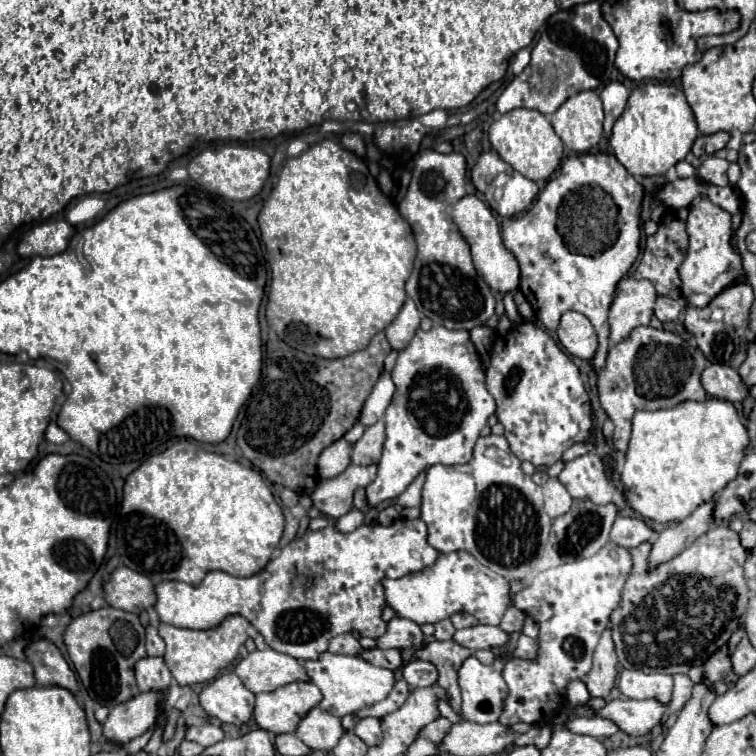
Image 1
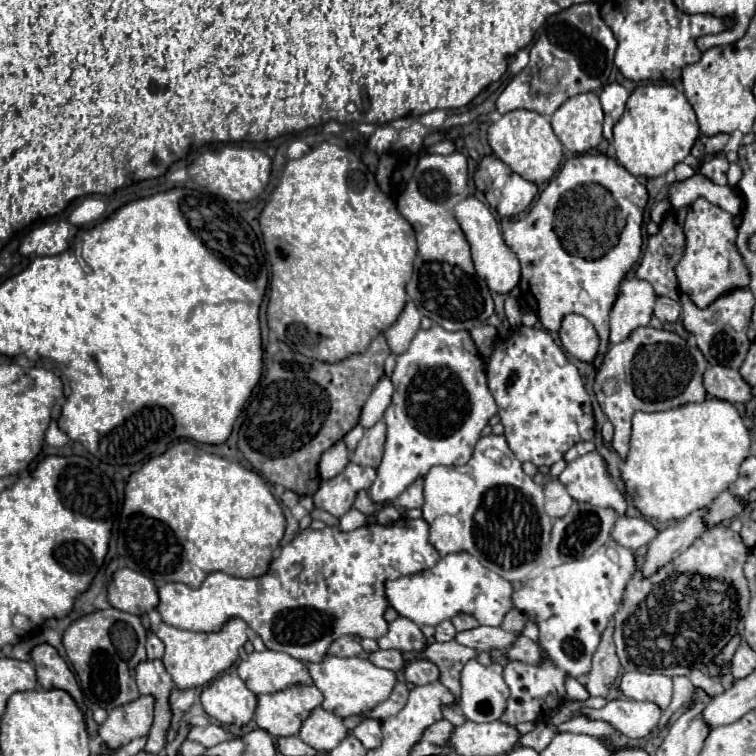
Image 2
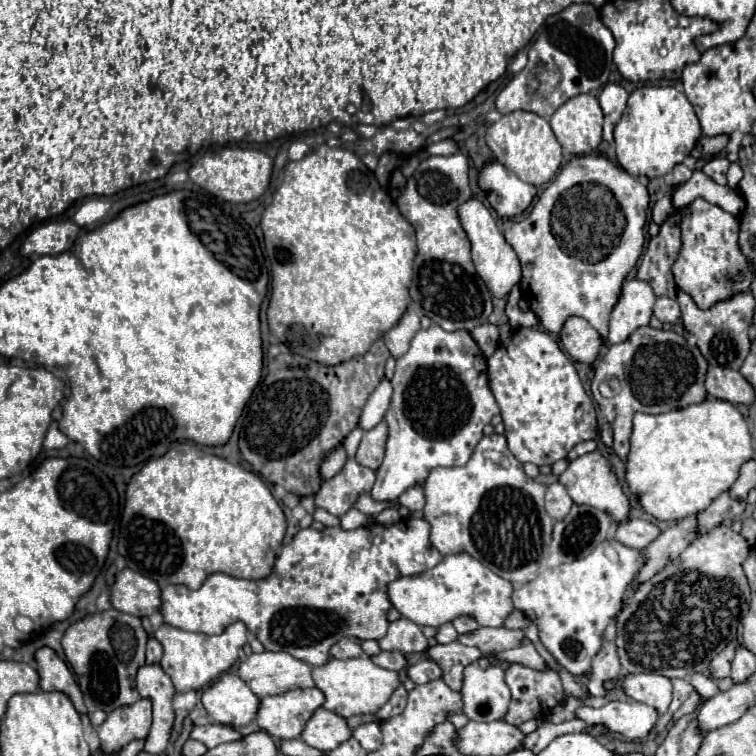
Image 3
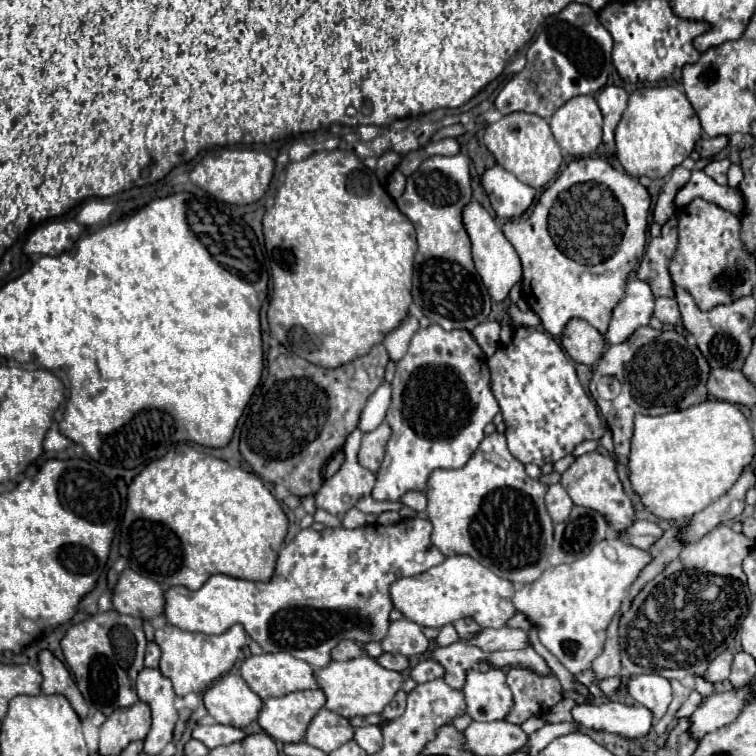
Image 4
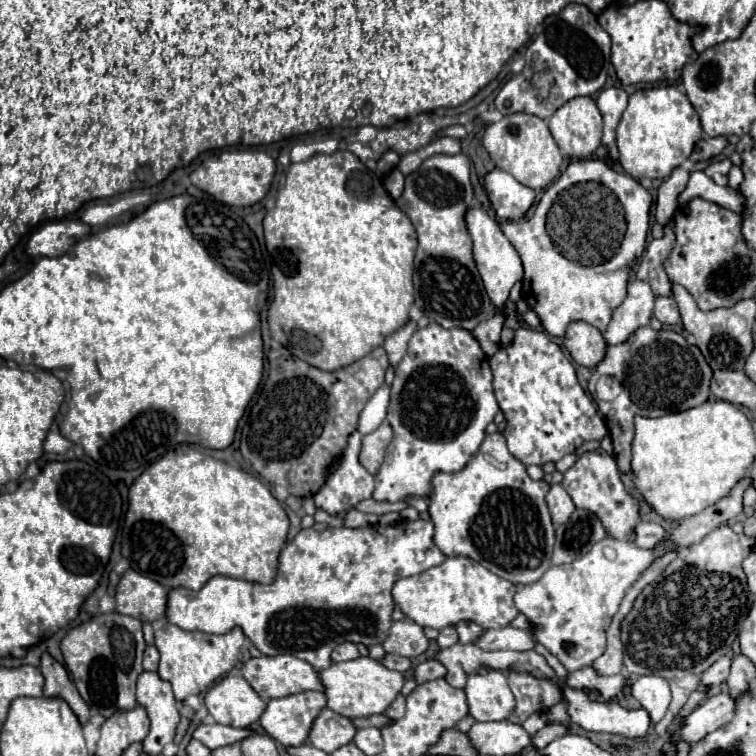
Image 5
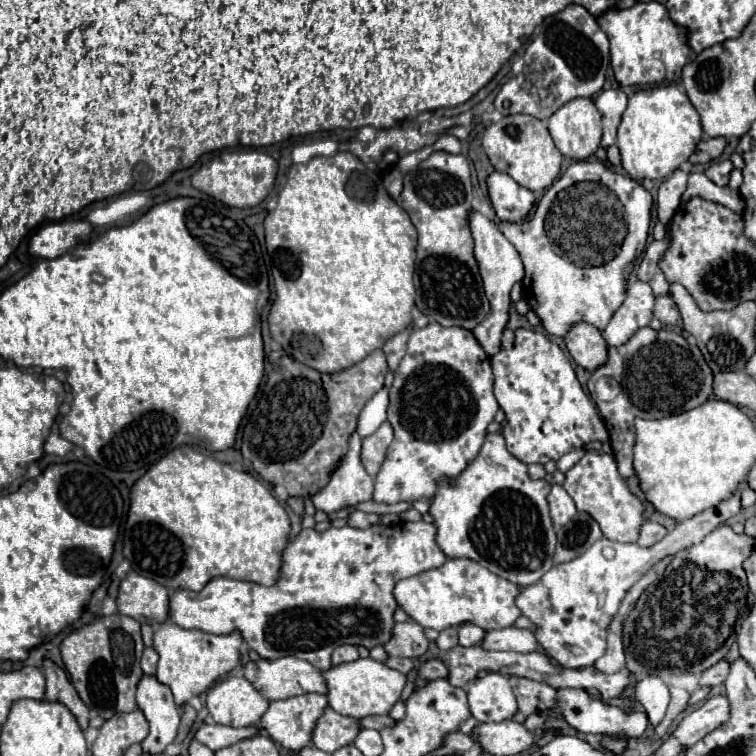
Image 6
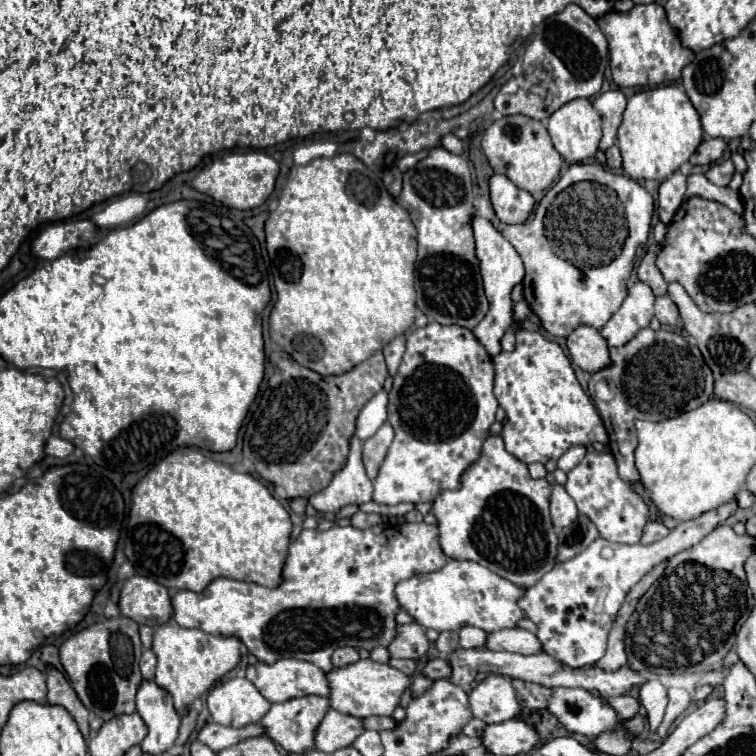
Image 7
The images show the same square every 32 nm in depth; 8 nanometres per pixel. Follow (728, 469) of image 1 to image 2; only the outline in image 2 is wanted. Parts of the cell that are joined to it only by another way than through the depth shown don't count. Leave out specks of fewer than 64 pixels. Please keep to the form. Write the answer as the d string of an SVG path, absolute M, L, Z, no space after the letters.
M706 398L700 404L690 402L664 412L636 412L632 418L630 450L622 466L626 494L632 498L632 504L642 512L642 516L654 518L658 522L682 520L694 510L708 506L738 478L738 468L742 460L750 456L750 446L752 438L744 420L726 400Z

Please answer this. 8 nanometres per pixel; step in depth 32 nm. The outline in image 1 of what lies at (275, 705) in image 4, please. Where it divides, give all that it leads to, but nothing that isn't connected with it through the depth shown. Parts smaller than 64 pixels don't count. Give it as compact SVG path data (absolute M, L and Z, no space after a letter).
M296 680L272 692L256 694L254 720L272 734L294 732L296 724L322 700L320 690L310 680Z

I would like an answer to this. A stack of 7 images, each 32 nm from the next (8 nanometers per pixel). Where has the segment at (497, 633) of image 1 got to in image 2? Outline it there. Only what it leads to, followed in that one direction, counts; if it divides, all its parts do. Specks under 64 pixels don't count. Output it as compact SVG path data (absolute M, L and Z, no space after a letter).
M478 626L472 630L462 630L456 634L456 642L462 646L470 646L474 650L490 652L494 648L510 648L516 642L516 632L506 632L502 628Z

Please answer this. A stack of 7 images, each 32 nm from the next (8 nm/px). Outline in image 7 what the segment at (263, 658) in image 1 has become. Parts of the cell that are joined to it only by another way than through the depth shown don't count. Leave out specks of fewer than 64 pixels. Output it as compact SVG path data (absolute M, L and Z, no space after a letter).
M282 658L274 664L258 662L258 664L246 668L246 678L252 680L252 684L256 684L258 692L268 702L284 702L284 700L290 700L296 696L306 696L306 694L318 694L318 696L330 694L326 674L320 668L316 668L314 664L310 664L306 660L296 660L296 658Z

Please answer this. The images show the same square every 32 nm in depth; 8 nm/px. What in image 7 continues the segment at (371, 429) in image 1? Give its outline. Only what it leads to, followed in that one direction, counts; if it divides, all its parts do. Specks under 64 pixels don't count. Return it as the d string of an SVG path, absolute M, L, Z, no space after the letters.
M386 422L372 438L364 440L364 446L362 446L362 460L364 460L364 468L368 472L368 476L374 480L382 462L384 462L384 456L388 452L388 446L392 444L392 438L394 438L394 430L392 426Z

